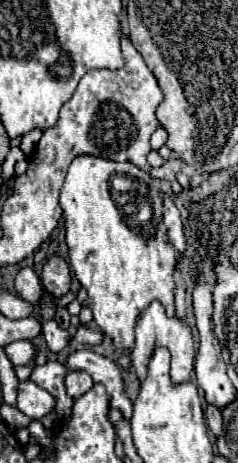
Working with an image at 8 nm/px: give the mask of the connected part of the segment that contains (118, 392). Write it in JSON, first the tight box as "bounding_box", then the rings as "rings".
{"bounding_box":[68,350,132,422],"rings":[[[78,350],[68,356],[68,368],[70,370],[84,370],[92,376],[92,380],[98,384],[104,384],[110,396],[110,406],[120,410],[124,420],[130,422],[132,418],[132,402],[126,394],[120,368],[108,360],[106,356],[92,352],[92,350]]]}

